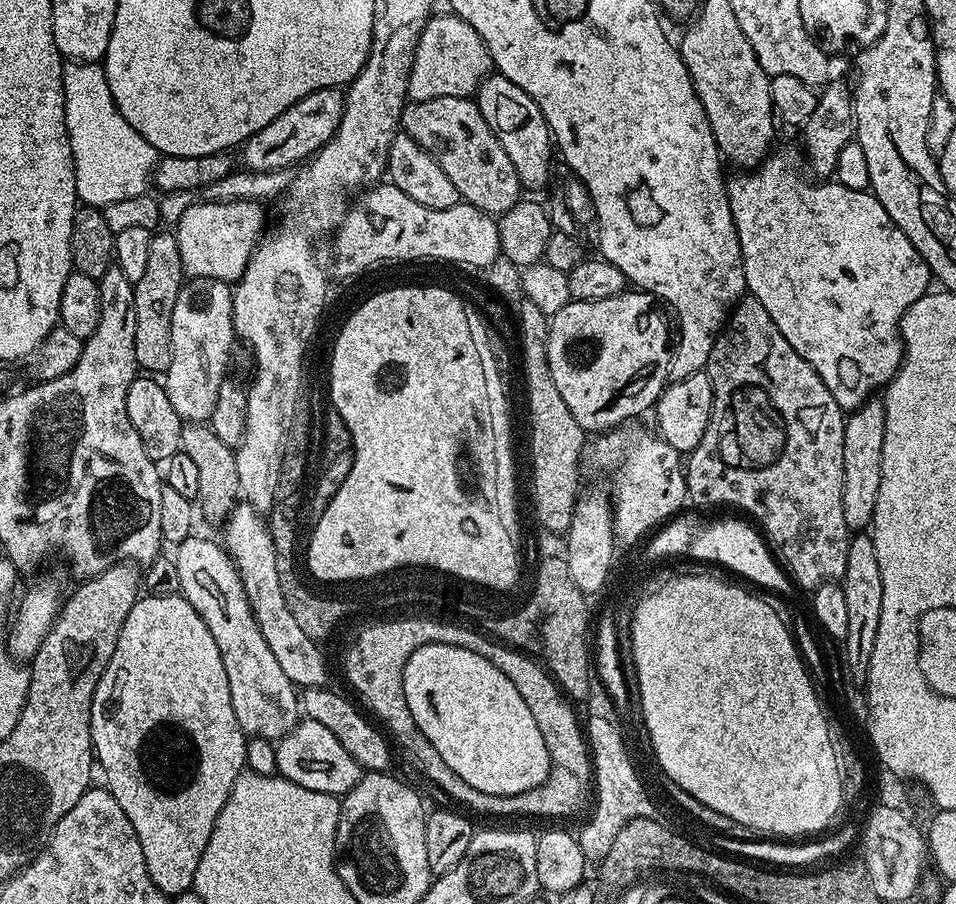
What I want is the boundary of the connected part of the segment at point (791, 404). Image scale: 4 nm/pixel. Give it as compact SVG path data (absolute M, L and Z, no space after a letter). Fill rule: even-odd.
M745 295L732 310L725 325L720 329L714 346L710 350L707 374L714 390L714 402L710 410L710 422L706 422L706 434L702 434L702 442L687 457L686 475L688 477L688 499L700 508L741 508L745 517L751 518L758 525L773 556L782 565L785 572L797 585L807 590L814 590L825 582L836 582L841 579L846 570L846 554L850 530L846 526L846 518L842 515L842 442L844 441L844 409L834 402L834 394L826 390L826 382L818 378L818 370L782 338L782 330L774 326L774 318L770 318L766 308L752 295Z

